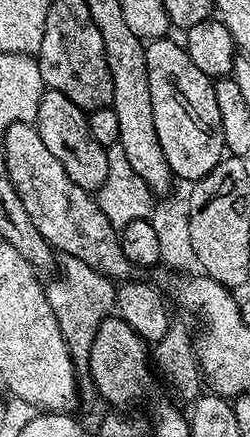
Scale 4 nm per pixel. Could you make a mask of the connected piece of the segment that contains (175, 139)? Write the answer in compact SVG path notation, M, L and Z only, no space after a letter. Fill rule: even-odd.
M164 36L146 43L147 55L145 56L145 64L147 65L147 75L149 76L149 100L153 100L153 125L157 128L157 140L161 140L161 152L165 152L165 160L169 160L169 168L172 175L176 179L184 178L187 184L194 184L200 182L209 172L213 172L213 168L225 157L223 133L221 132L221 112L217 108L217 96L215 95L215 82L213 79L205 76L205 72L201 72L201 68L197 68L197 64L193 64L193 60L189 60L186 49L180 43L178 46L177 43L170 42L169 39L170 37Z

